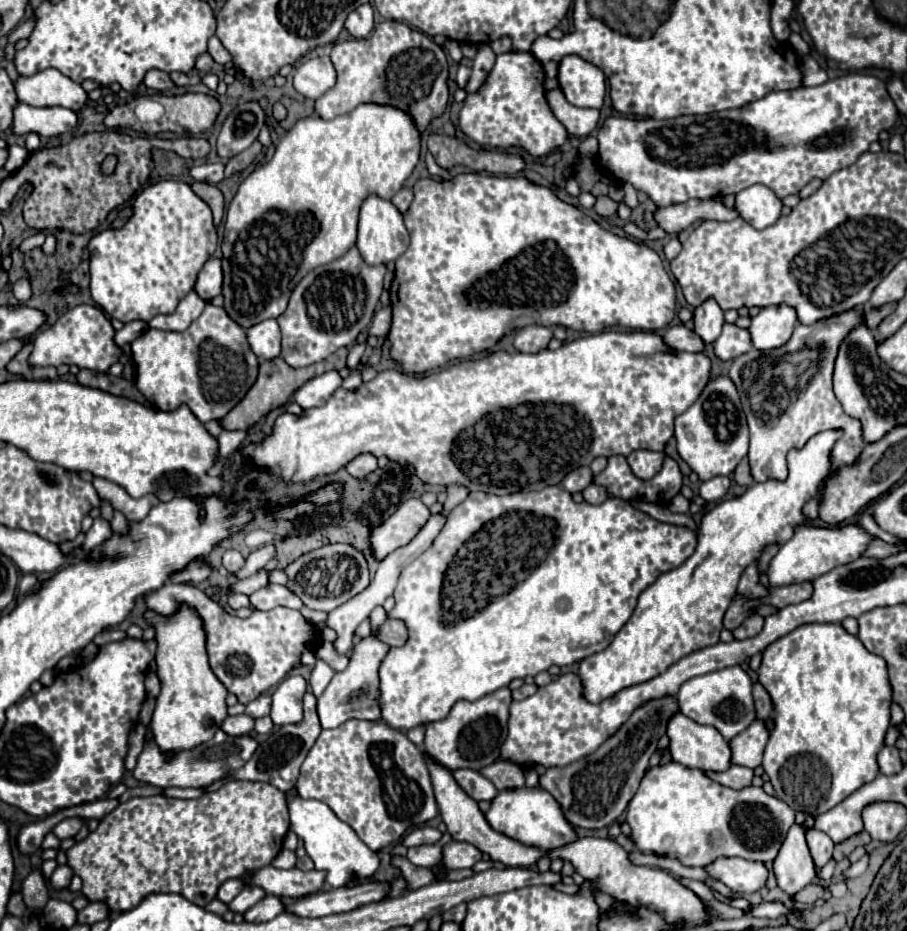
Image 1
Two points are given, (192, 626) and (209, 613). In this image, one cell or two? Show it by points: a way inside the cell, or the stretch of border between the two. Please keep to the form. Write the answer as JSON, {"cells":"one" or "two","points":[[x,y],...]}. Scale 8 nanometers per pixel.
{"cells":"two","points":[[156,612],[164,617],[171,617],[182,605],[186,604],[194,609],[200,616],[204,631],[206,632],[206,649],[209,662]]}

